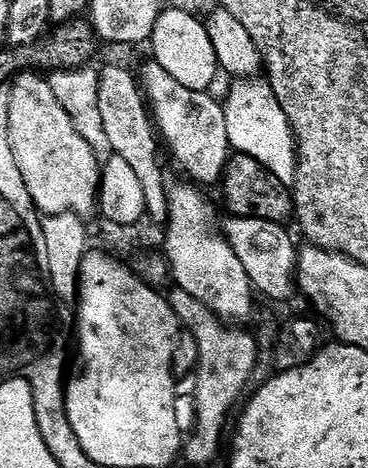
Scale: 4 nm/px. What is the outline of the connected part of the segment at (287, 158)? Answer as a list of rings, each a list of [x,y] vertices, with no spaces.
[[[240,78],[223,101],[226,114],[226,134],[229,145],[239,155],[254,158],[263,168],[274,174],[274,178],[289,186],[296,182],[296,135],[292,132],[274,90],[263,79]]]

